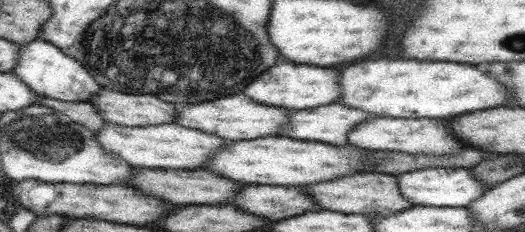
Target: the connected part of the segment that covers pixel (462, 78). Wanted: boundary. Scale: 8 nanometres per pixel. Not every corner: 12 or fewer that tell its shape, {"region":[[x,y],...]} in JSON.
{"region":[[455,62],[339,68],[337,104],[449,119],[505,106],[497,78]]}

